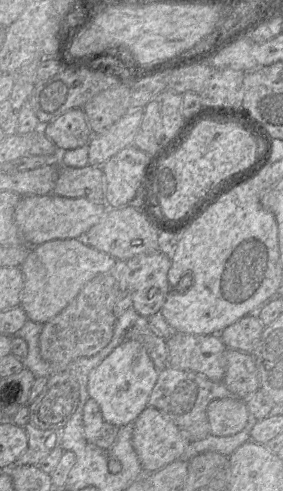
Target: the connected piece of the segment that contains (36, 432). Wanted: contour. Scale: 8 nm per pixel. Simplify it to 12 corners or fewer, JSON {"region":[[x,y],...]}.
{"region":[[27,423],[27,448],[15,465],[38,465],[61,447],[62,430]]}

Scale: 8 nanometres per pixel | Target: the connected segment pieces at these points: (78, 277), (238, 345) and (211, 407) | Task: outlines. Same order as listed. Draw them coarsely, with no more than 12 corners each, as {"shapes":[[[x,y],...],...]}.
{"shapes":[[[83,237],[31,247],[20,306],[44,324],[111,255]],[[250,313],[218,335],[227,348],[251,353],[265,327]],[[235,396],[211,401],[210,433],[231,436],[248,422],[245,402]]]}

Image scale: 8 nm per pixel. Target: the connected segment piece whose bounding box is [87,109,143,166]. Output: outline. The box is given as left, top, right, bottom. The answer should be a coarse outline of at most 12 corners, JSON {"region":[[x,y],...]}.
{"region":[[143,109],[92,132],[88,165],[102,166],[132,145]]}

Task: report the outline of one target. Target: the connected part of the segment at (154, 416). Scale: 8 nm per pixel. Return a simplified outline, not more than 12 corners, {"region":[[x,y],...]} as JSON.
{"region":[[148,405],[133,422],[143,473],[181,459],[190,442]]}

